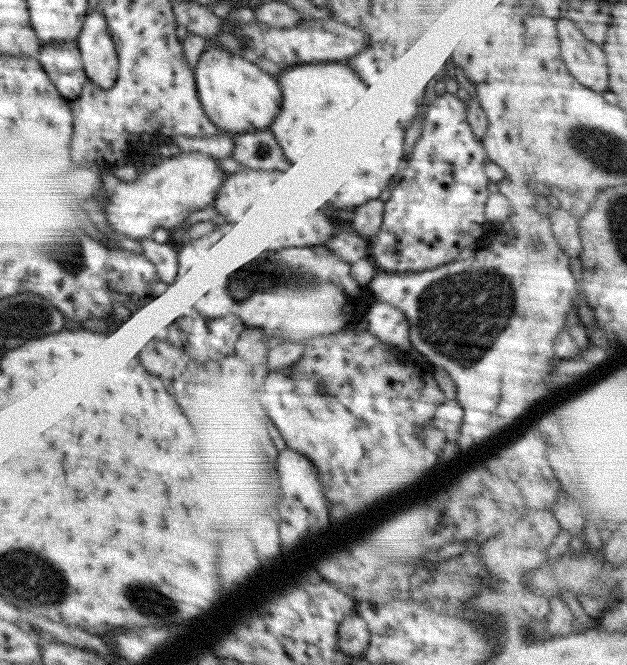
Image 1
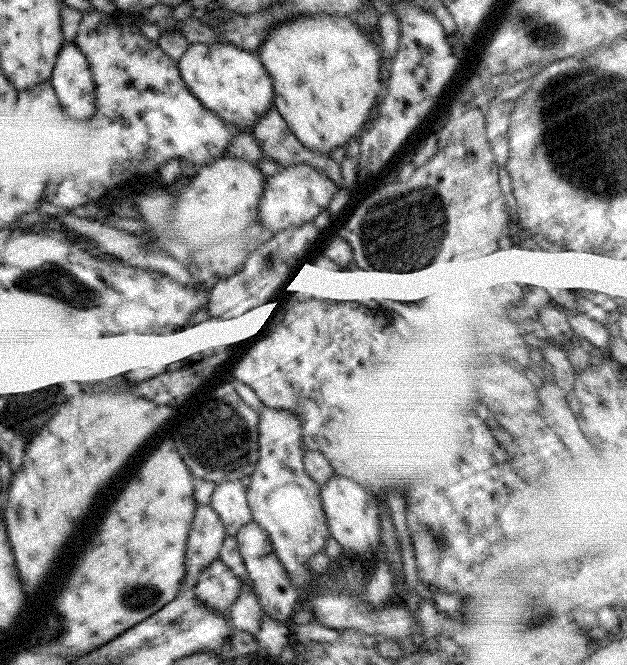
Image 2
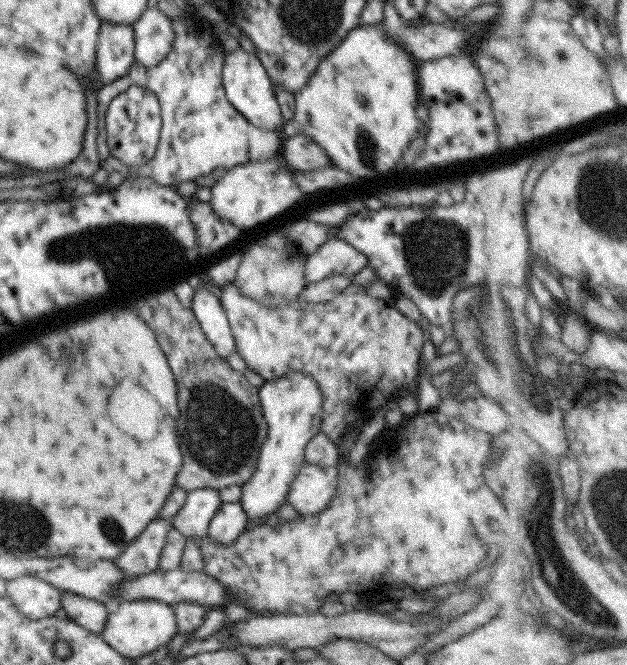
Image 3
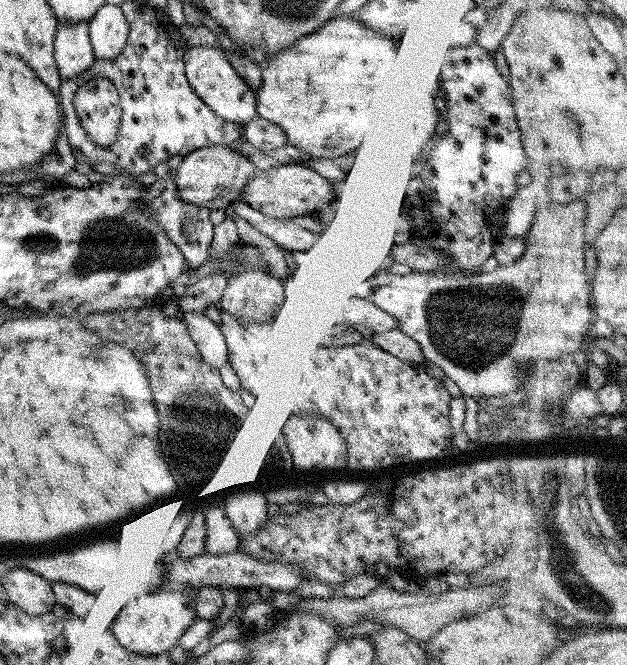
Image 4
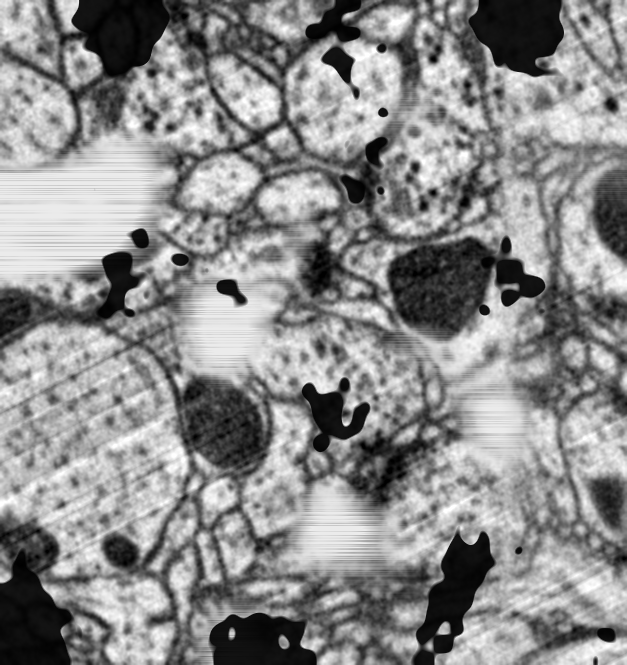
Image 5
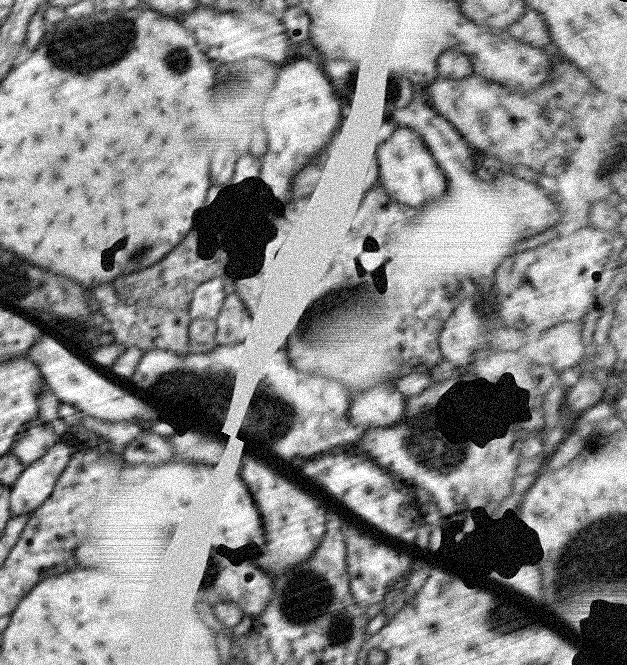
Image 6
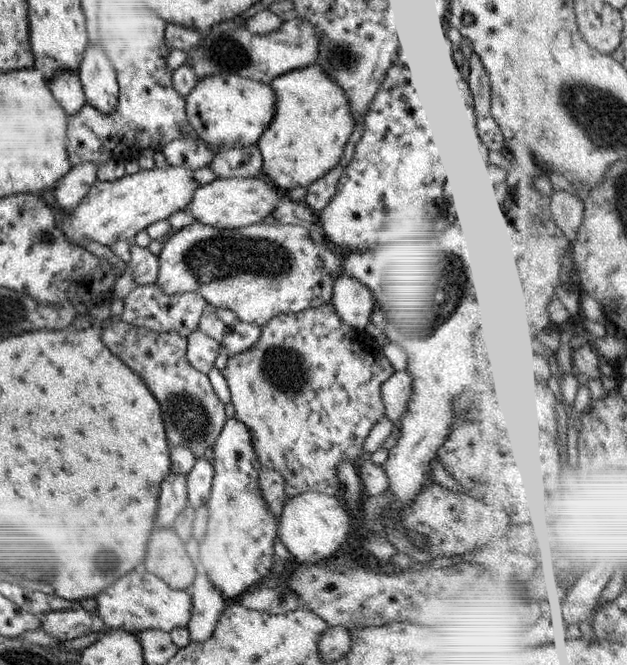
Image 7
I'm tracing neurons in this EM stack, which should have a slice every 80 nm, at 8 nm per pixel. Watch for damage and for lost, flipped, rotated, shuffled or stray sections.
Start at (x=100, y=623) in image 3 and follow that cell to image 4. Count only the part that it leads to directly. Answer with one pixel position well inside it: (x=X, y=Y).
(x=79, y=602)

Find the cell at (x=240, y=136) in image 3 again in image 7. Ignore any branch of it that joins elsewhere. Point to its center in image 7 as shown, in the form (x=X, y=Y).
(x=149, y=113)

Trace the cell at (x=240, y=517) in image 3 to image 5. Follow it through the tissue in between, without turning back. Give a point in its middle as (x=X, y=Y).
(x=236, y=547)

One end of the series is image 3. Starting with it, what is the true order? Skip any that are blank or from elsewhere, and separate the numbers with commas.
3, 4, 5, 2, 1, 7, 6

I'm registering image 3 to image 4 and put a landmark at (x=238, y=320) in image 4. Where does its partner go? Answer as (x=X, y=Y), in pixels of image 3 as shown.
(x=247, y=309)

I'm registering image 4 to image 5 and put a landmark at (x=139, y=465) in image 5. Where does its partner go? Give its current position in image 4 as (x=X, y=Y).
(x=118, y=484)

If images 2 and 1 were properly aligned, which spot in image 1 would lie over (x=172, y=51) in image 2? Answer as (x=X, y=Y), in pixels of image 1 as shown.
(x=191, y=41)

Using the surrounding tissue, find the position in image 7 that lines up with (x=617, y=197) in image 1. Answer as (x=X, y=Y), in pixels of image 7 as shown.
(x=622, y=168)

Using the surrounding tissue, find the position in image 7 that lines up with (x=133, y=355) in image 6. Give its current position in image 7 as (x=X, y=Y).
(x=149, y=282)

